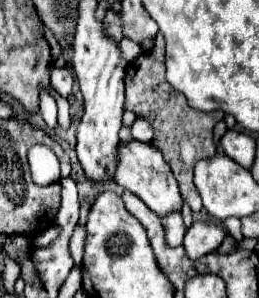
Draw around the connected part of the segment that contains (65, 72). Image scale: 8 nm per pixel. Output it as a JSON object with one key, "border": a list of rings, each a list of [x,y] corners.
{"border":[[[53,67],[51,69],[51,87],[61,95],[61,97],[69,97],[71,95],[71,87],[73,87],[73,73],[69,67]]]}

